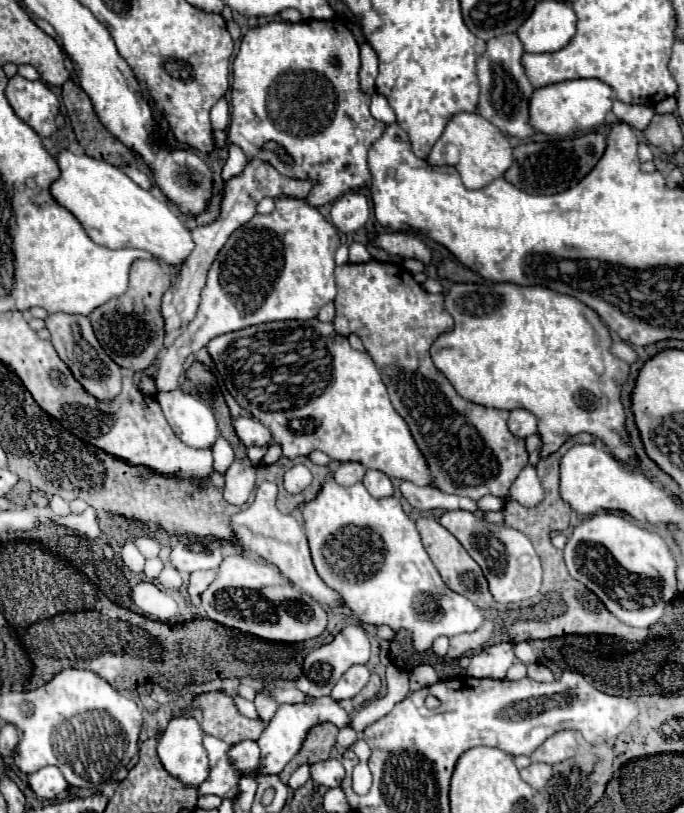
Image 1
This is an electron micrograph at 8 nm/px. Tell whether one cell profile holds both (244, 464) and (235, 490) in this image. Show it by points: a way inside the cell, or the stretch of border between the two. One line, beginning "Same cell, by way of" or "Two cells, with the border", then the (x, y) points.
Same cell, by way of (233, 476)

